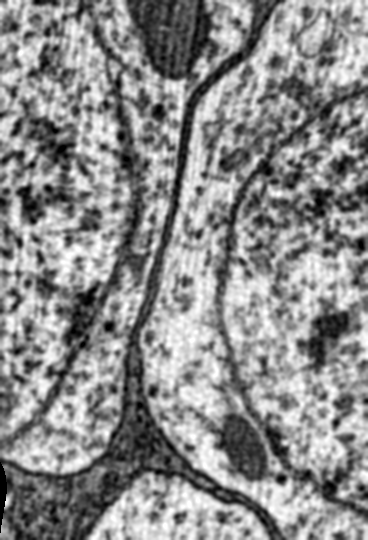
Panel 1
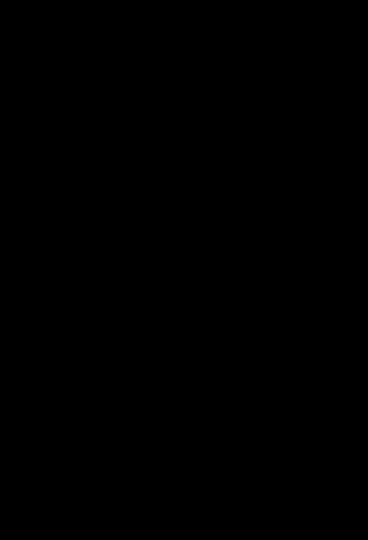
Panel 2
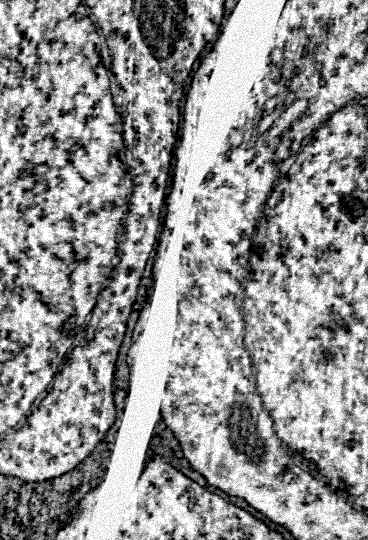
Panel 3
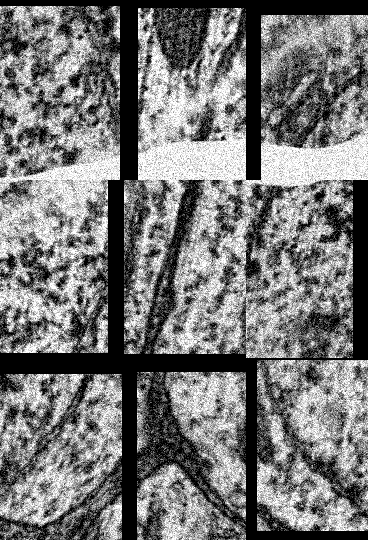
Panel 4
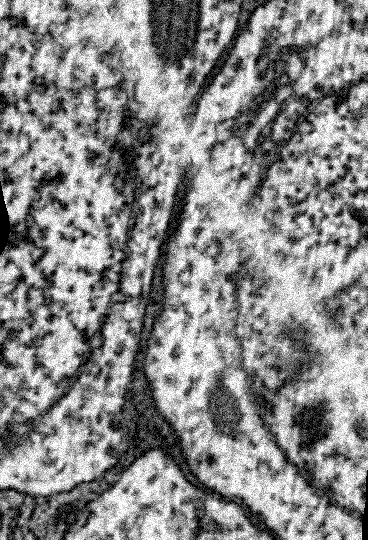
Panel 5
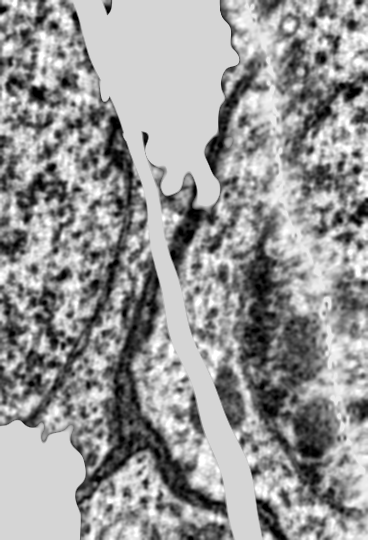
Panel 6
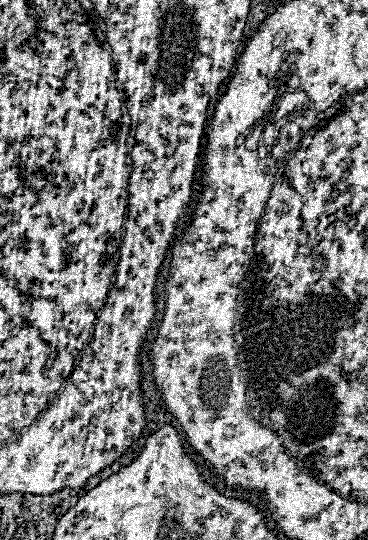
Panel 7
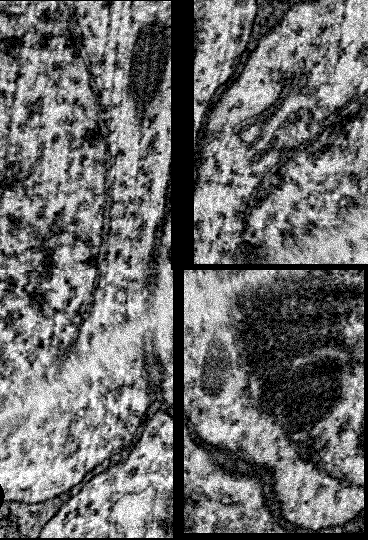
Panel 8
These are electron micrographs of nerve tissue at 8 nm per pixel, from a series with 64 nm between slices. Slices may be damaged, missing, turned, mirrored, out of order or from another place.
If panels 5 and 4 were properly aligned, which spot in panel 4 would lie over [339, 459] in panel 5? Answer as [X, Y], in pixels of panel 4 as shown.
[366, 465]

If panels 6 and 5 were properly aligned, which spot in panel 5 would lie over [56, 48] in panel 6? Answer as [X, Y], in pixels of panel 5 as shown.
[70, 41]

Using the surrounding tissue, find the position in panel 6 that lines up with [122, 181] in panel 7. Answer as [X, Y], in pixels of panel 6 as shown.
[123, 195]

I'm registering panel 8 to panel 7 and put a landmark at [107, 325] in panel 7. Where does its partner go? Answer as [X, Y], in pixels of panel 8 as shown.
[92, 326]

